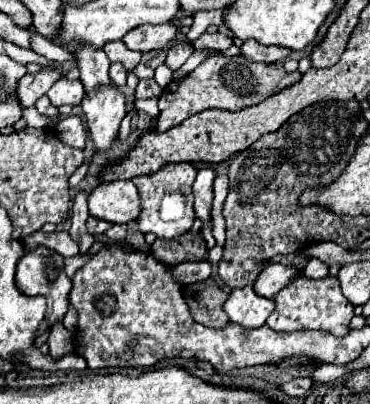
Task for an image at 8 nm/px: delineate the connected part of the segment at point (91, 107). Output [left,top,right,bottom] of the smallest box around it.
[81,85,127,151]

